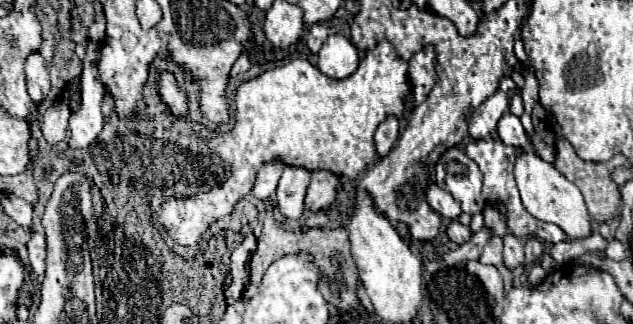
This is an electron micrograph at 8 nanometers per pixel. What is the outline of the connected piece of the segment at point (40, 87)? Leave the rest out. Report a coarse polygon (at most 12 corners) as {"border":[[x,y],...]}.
{"border":[[39,53],[25,59],[25,77],[31,99],[41,105],[51,83]]}

